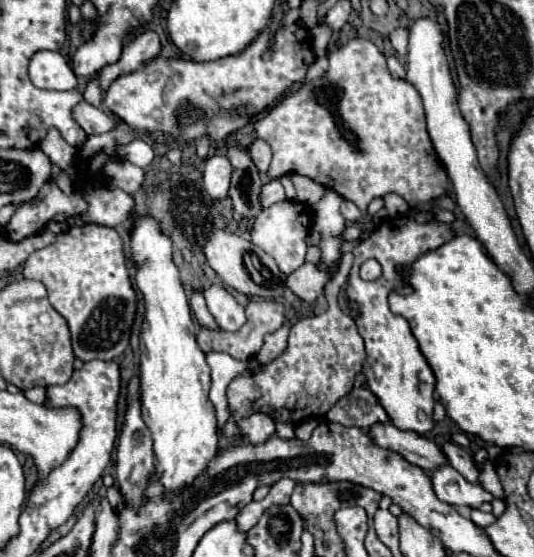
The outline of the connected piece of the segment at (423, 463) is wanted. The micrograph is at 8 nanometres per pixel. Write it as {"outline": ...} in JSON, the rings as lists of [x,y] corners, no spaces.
{"outline":[[[373,425],[369,429],[369,435],[379,447],[401,453],[409,463],[425,469],[427,473],[433,473],[439,467],[447,465],[441,449],[431,439],[415,431],[403,431],[395,425]]]}

